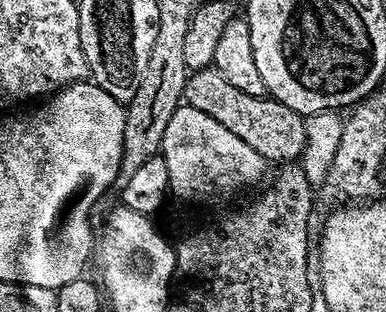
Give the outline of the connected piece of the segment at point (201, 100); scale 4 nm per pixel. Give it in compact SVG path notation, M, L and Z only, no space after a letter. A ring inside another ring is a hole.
M214 67L193 71L184 87L184 100L187 107L202 110L202 114L210 114L214 122L226 126L226 130L238 134L246 146L254 146L265 161L296 162L304 155L306 146L306 130L304 117L299 116L290 106L282 106L282 102L269 98L267 95L251 96L242 94L242 90L230 86L222 74Z

